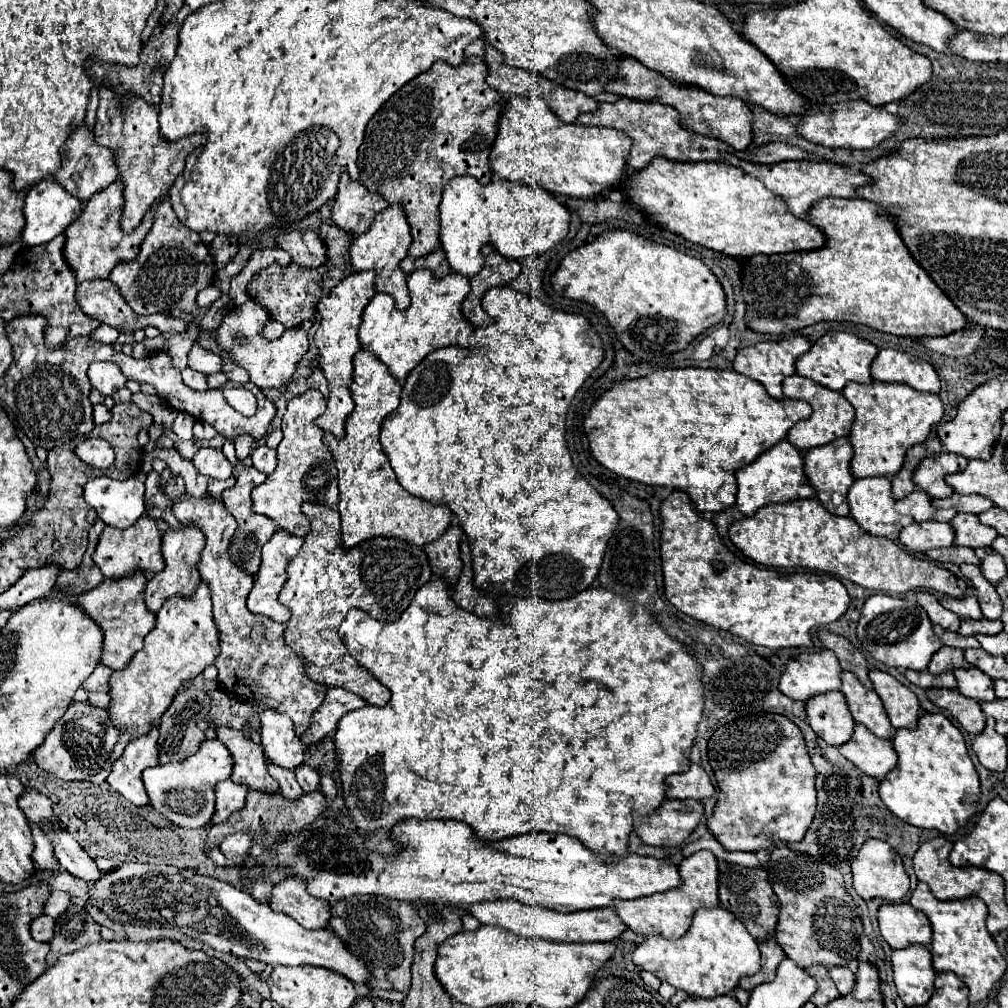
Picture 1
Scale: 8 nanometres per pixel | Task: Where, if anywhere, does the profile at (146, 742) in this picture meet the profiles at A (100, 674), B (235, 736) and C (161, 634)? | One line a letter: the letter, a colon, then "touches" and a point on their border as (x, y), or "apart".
A: apart
B: apart
C: touches (145, 732)

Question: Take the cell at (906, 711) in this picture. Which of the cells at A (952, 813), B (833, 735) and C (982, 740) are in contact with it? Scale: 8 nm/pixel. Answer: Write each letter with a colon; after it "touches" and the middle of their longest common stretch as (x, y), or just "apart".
A: touches (911, 728)
B: apart
C: apart

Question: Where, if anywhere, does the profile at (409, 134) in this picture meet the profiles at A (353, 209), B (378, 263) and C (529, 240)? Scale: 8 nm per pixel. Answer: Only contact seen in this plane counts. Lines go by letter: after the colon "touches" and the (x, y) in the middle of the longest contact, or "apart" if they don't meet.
A: touches (374, 190)
B: touches (408, 223)
C: touches (441, 196)

